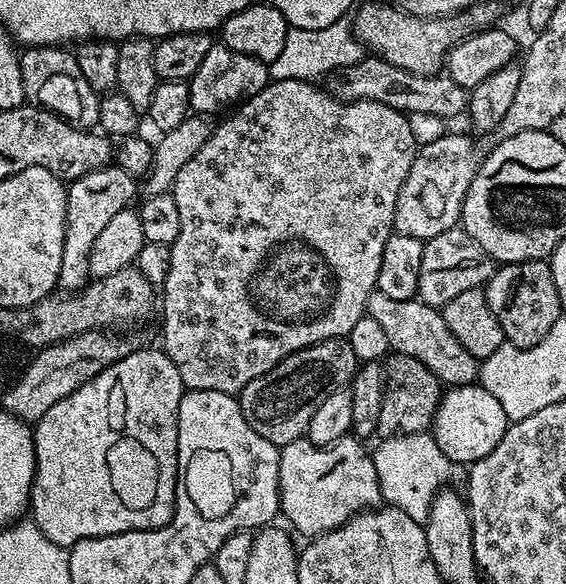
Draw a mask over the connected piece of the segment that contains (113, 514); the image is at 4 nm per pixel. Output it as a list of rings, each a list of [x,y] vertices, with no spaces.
[[[142,348],[129,353],[128,356],[121,358],[101,374],[97,374],[97,378],[85,382],[85,386],[81,386],[81,390],[73,390],[73,394],[69,394],[69,398],[61,398],[61,402],[57,402],[57,406],[49,406],[46,414],[34,425],[36,468],[31,486],[29,516],[35,521],[41,534],[45,534],[45,538],[49,538],[49,542],[60,544],[65,549],[70,549],[71,545],[85,538],[112,536],[124,532],[147,532],[151,528],[164,528],[171,521],[171,515],[175,512],[175,477],[179,474],[177,418],[179,417],[181,398],[185,391],[183,379],[181,374],[177,374],[177,366],[173,366],[173,362],[167,357],[166,352],[162,350],[154,352],[151,348]]]

